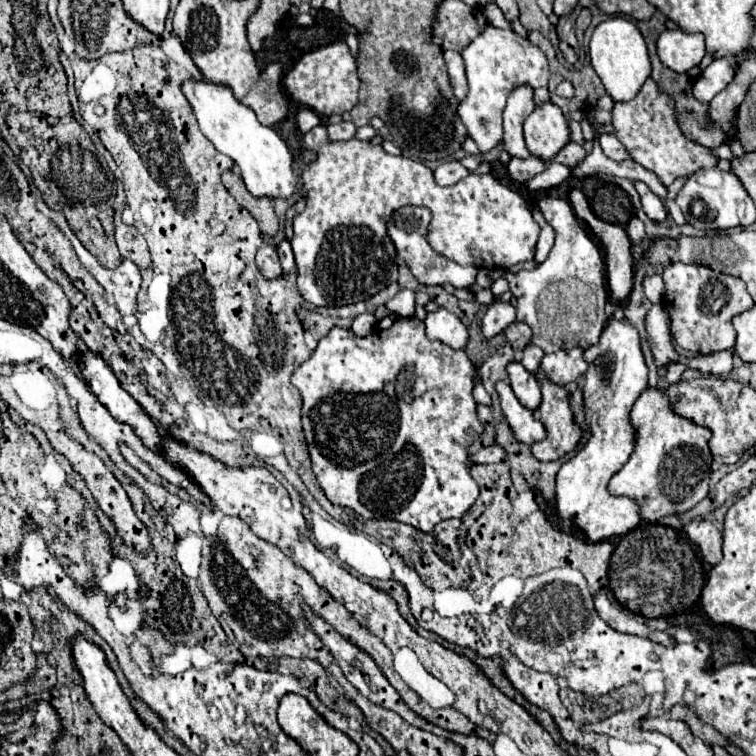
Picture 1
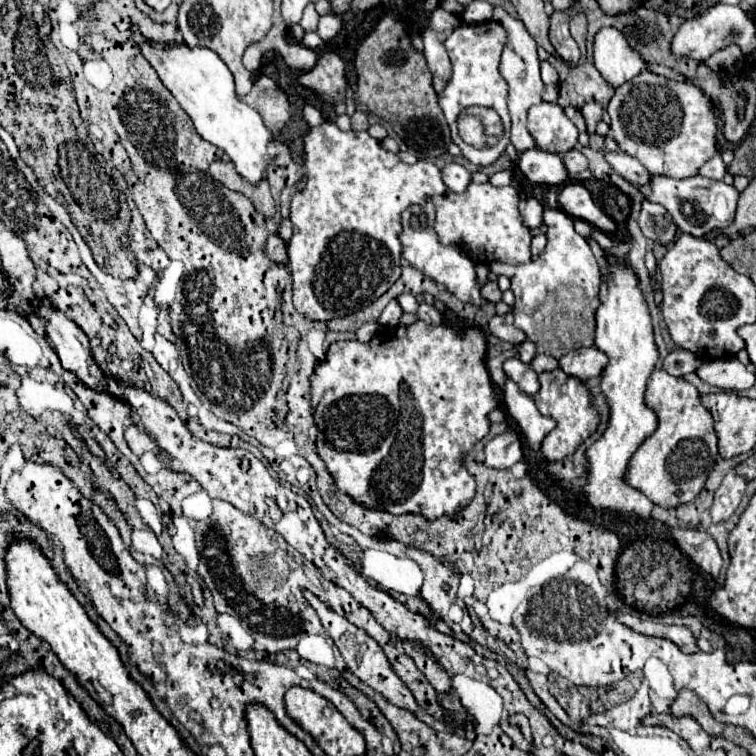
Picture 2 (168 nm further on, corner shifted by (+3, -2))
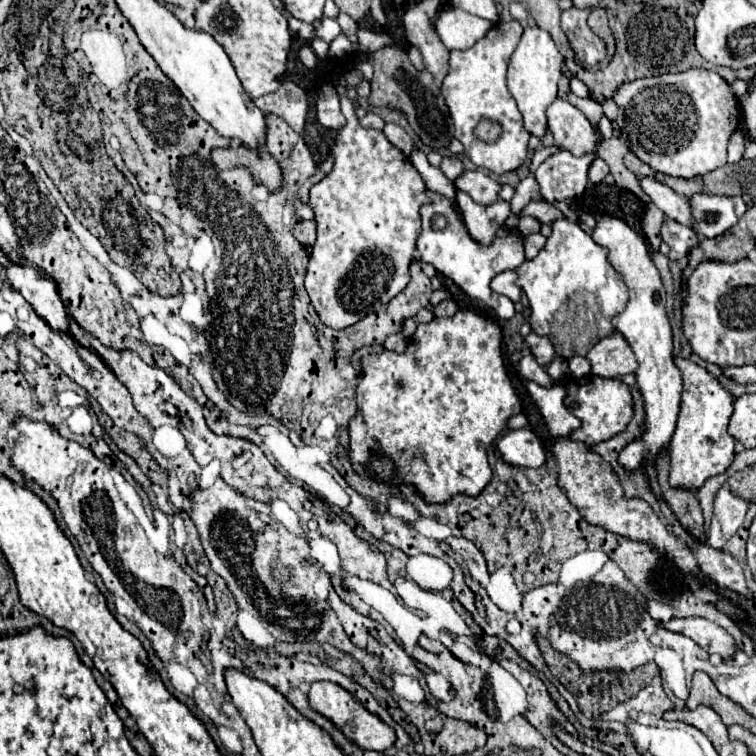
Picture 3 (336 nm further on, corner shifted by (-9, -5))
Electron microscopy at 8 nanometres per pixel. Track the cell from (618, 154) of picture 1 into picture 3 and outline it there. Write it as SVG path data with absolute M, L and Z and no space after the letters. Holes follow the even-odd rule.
M644 177L640 179L640 185L644 189L644 193L650 197L650 201L668 217L674 219L682 225L688 225L692 229L696 229L696 219L692 219L692 209L688 207L688 199L674 193L670 187L666 187L664 183Z

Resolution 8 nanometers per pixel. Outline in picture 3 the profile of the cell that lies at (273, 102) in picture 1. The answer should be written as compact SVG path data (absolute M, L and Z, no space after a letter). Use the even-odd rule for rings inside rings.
M292 81L284 83L276 93L262 95L262 97L254 99L254 103L266 115L274 113L274 115L282 117L294 131L298 131L298 133L304 131L306 113L308 113L308 95L296 83L292 83Z

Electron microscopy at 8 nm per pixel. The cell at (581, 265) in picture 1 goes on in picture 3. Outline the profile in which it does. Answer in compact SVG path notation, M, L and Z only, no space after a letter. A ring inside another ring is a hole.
M568 219L554 221L552 235L546 239L540 253L524 261L516 271L518 285L530 301L530 325L534 333L550 337L562 359L586 355L600 339L612 335L612 317L628 303L628 289L608 263L608 249L594 243L578 223Z

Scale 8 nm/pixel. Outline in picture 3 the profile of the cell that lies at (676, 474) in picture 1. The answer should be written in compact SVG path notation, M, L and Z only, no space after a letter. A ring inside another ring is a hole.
M676 357L676 367L682 373L682 401L680 401L680 413L674 437L670 439L670 485L672 487L686 487L686 489L698 489L708 477L724 473L732 459L734 459L734 447L736 439L728 433L728 419L734 411L732 403L734 397L728 389L722 387L722 383L710 375L704 367L692 363L690 359Z

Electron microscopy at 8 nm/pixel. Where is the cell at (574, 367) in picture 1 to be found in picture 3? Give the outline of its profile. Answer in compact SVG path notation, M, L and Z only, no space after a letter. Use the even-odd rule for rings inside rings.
M618 331L600 339L586 357L592 365L592 373L598 377L614 379L636 371L636 357Z

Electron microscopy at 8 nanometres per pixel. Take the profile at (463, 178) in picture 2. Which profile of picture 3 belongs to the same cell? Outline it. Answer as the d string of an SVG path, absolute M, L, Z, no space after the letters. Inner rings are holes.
M480 169L464 171L464 175L454 181L454 185L456 185L456 189L466 191L476 203L480 203L484 207L498 201L498 193L502 187L496 179L492 179L490 175L486 175Z

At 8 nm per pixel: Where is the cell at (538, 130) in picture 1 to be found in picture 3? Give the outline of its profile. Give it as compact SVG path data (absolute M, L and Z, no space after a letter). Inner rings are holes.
M556 99L548 107L548 129L552 131L556 145L568 149L572 155L580 157L596 149L596 131L586 115L566 99Z

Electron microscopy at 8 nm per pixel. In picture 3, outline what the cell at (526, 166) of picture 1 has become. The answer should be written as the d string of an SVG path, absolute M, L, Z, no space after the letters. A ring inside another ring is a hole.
M560 151L548 157L534 171L542 199L546 203L558 203L582 197L588 185L588 169L594 159L596 153L574 157L570 151Z

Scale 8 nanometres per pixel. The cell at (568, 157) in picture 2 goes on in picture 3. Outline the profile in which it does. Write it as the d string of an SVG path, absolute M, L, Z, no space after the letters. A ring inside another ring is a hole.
M598 157L598 159L592 163L592 167L590 167L590 183L592 183L592 185L598 185L598 183L604 181L606 175L608 175L608 165Z

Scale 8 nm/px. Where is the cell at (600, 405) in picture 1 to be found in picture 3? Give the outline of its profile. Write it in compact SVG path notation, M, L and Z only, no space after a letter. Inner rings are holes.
M598 213L596 215L596 227L592 229L592 239L603 247L608 247L608 261L616 269L616 273L622 277L630 291L628 305L622 313L618 313L612 323L616 331L624 335L628 345L632 347L636 359L638 359L638 387L646 403L646 419L642 425L642 437L632 441L618 457L618 461L624 465L626 471L634 471L638 467L654 467L658 453L666 447L666 443L672 439L676 417L680 411L680 393L682 393L682 377L678 367L672 359L672 329L666 315L666 291L662 285L662 279L658 275L658 269L654 267L650 259L650 251L646 247L646 241L642 235L638 235L634 229L630 229L622 219Z

